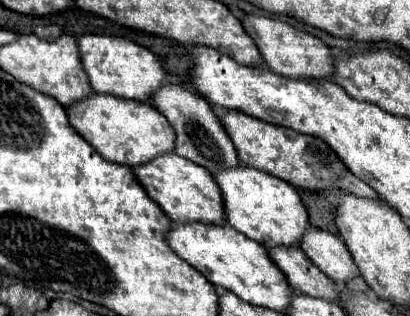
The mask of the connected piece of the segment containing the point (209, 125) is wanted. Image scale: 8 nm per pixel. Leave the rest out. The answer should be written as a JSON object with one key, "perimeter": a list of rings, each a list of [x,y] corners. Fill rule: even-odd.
{"perimeter":[[[164,83],[154,95],[152,95],[152,105],[164,113],[164,117],[168,119],[168,123],[174,127],[176,131],[176,147],[174,153],[206,167],[208,171],[216,171],[220,167],[236,167],[238,165],[238,157],[236,157],[236,149],[228,137],[228,133],[224,131],[220,119],[214,115],[214,111],[210,109],[210,103],[180,87],[174,83]]]}

